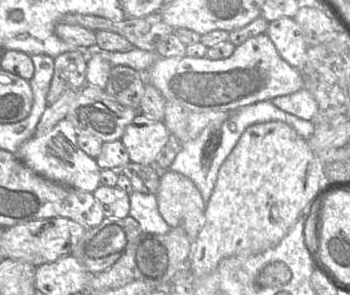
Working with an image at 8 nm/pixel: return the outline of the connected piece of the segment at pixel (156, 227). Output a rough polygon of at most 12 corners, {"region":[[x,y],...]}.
{"region":[[133,191],[129,215],[143,233],[171,230],[154,194]]}

